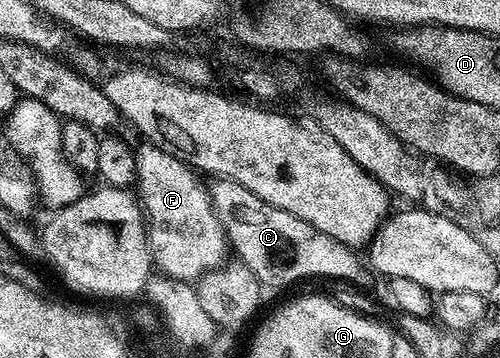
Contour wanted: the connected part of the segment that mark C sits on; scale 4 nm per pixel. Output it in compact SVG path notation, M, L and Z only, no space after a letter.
M219 178L212 184L215 185L209 188L211 205L227 236L230 251L235 251L234 255L240 262L249 266L264 289L287 288L310 276L329 276L332 281L346 281L351 286L359 286L363 275L369 272L364 257L362 260L356 249L309 226L309 222L289 214L289 210L281 210L257 198L253 190L245 190L245 186L235 180Z

